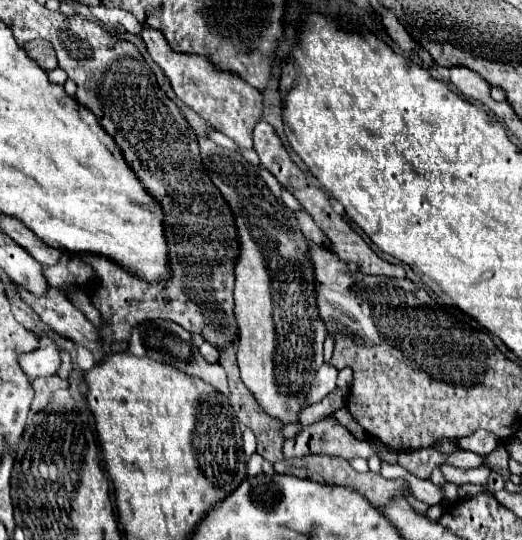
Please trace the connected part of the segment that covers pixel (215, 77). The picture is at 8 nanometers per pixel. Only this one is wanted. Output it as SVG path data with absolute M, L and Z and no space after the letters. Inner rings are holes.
M143 27L140 33L152 59L164 69L174 93L192 107L198 115L202 115L216 131L228 135L242 149L252 149L252 131L256 123L262 119L262 95L258 89L248 85L238 75L220 71L208 59L200 55L184 55L170 49L164 35L157 29Z

